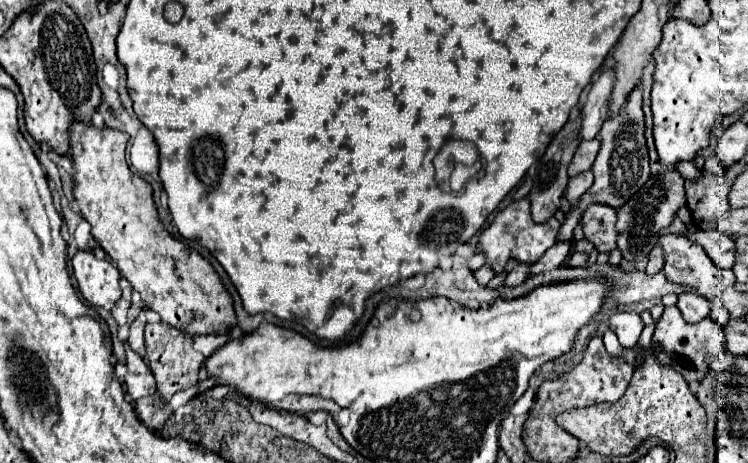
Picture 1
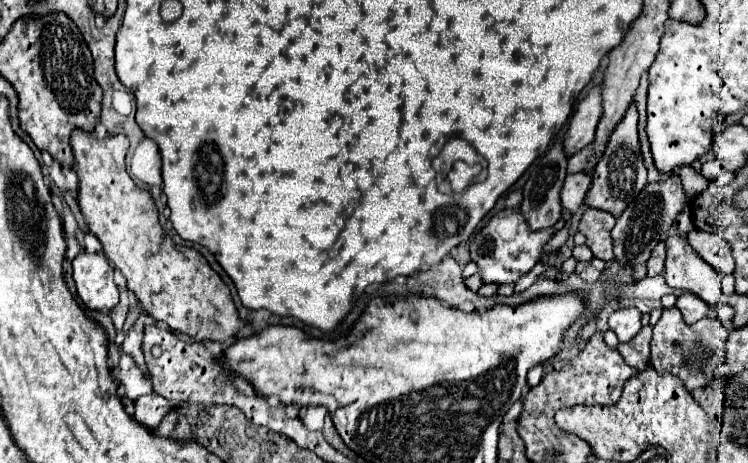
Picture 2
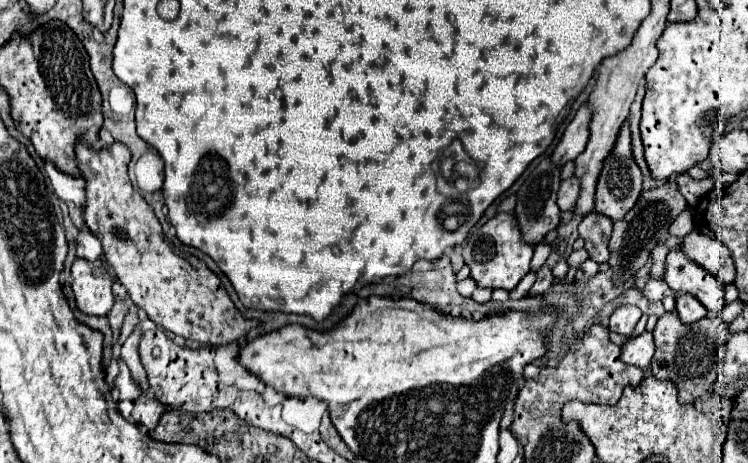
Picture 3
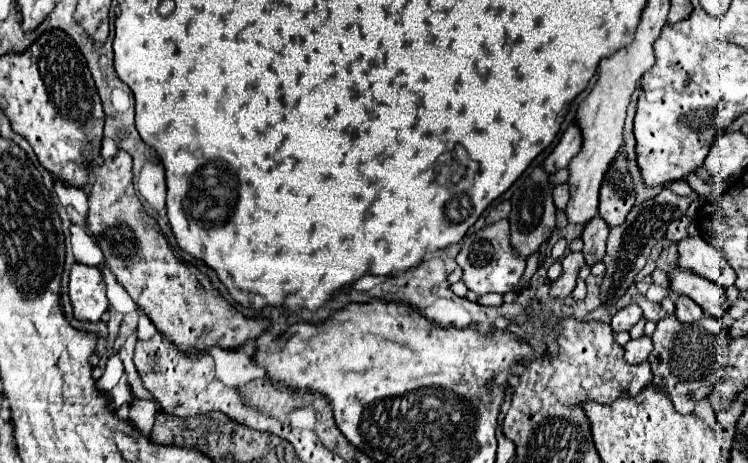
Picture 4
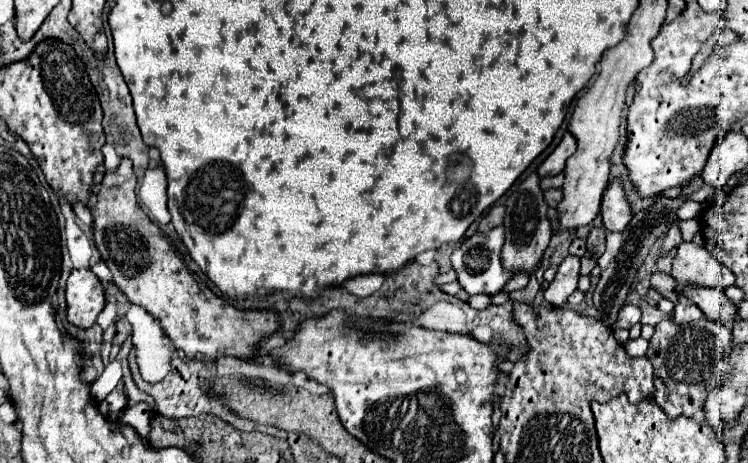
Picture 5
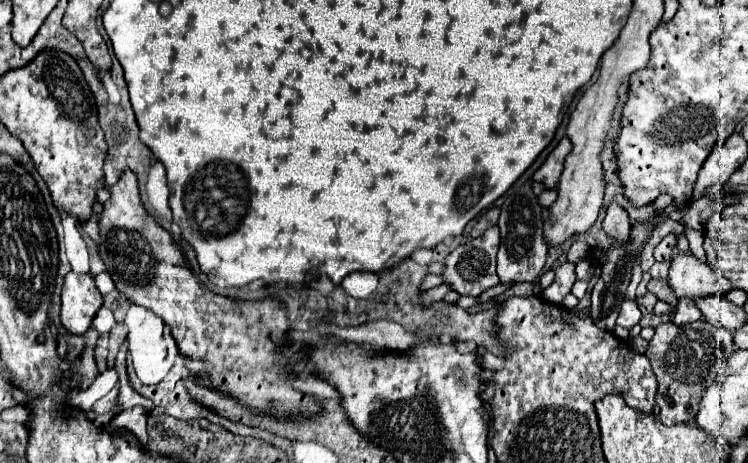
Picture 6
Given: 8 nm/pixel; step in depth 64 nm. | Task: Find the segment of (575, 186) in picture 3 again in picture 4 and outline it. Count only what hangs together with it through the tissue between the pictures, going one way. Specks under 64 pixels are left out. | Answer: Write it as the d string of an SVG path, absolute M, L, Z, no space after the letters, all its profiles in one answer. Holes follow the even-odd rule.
M558 184L552 194L554 194L556 208L564 210L568 206L568 200L570 200L570 184Z

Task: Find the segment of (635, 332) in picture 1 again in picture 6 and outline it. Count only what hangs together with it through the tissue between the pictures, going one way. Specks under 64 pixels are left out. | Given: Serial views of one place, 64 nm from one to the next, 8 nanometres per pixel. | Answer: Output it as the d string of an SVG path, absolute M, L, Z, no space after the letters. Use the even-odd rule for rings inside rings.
M624 300L622 308L620 308L620 316L618 316L618 326L622 328L632 328L640 322L640 308L634 300Z

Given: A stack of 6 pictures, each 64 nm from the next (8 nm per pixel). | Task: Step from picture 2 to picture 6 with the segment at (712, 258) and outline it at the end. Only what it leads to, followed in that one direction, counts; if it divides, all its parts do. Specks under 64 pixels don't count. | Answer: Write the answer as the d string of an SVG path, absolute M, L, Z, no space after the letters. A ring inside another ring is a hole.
M692 250L678 252L672 260L668 282L674 288L678 298L700 298L720 292L726 294L732 290L728 278L712 268L708 260L700 260L694 256Z

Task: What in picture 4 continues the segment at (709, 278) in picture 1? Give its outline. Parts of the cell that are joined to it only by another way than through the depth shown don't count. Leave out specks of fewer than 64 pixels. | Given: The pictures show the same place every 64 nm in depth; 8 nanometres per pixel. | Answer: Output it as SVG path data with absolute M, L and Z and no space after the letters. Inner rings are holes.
M674 264L672 272L668 276L670 276L670 290L672 292L690 296L708 316L714 316L720 320L726 316L726 310L730 304L726 300L724 290L716 282L712 282L704 276L698 276L692 270L680 268L678 264Z

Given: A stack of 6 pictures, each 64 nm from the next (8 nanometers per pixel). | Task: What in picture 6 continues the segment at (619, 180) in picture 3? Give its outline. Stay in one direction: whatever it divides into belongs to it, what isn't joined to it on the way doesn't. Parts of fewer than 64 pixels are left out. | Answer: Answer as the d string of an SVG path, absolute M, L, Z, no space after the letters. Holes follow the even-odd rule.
M612 202L606 208L606 216L604 216L604 232L612 238L628 238L628 230L630 230L630 218L628 212Z

